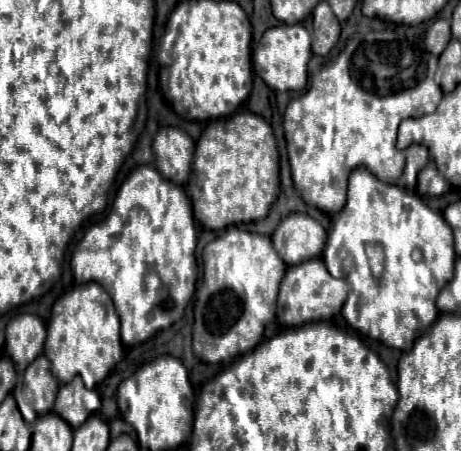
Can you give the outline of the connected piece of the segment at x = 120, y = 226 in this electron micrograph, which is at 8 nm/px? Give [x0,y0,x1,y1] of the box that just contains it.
[71,165,197,347]

